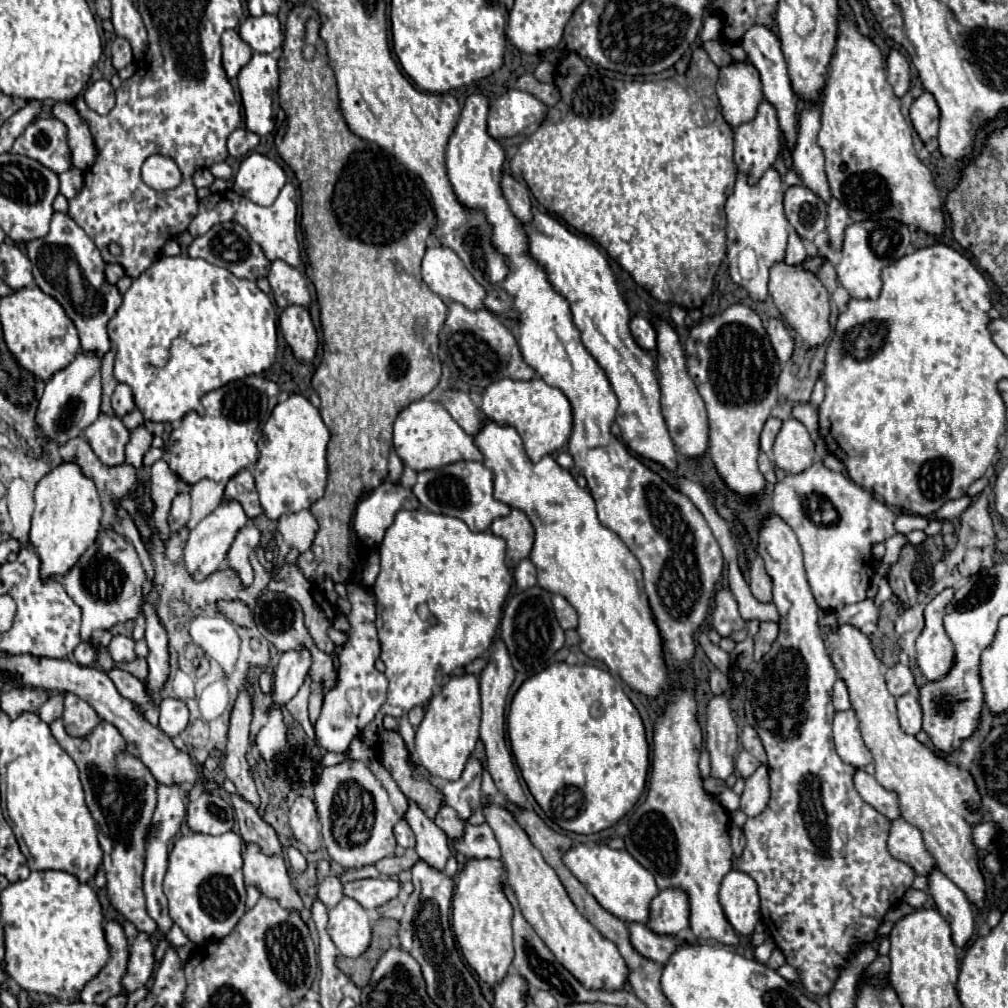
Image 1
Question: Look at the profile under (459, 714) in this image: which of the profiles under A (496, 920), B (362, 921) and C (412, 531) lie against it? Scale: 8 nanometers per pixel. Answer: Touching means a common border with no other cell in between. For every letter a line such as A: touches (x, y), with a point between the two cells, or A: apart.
A: apart
B: apart
C: touches (439, 686)

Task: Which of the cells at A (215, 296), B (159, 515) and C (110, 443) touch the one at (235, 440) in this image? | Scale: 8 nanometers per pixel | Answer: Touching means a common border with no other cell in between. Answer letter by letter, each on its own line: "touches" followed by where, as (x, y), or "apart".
A: touches (213, 390)
B: touches (172, 471)
C: apart

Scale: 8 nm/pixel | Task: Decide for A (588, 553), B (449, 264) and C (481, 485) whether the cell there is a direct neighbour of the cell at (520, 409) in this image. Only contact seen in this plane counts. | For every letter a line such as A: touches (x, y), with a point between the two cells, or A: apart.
A: touches (520, 438)
B: apart
C: apart

